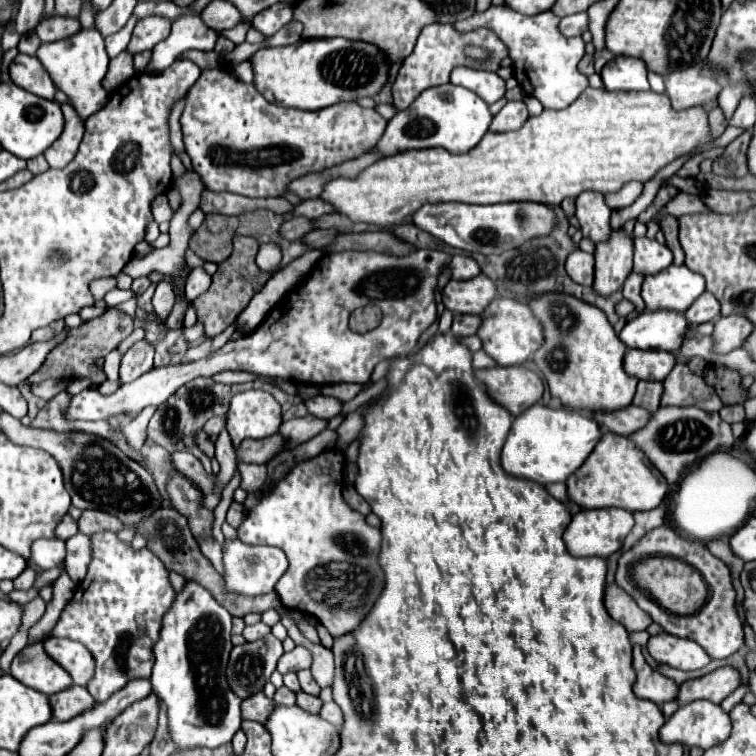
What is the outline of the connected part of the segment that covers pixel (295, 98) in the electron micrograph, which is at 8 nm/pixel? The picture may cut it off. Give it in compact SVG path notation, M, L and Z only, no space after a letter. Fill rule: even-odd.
M325 38L325 40L303 40L291 46L277 46L277 48L261 48L251 56L253 68L253 84L263 94L267 102L275 102L285 108L303 108L303 110L319 110L333 106L345 100L357 100L363 96L373 96L381 90L387 82L389 64L385 54L367 44L367 42L353 42L345 38Z

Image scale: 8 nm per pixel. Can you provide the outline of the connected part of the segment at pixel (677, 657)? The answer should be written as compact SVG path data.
M673 634L651 636L647 642L647 650L659 664L669 664L679 670L699 670L711 662L709 654L693 640L677 638Z

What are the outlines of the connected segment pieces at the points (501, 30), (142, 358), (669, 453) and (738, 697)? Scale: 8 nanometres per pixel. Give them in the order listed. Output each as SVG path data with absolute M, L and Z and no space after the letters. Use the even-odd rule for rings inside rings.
M491 6L485 12L475 12L471 18L455 24L461 32L471 32L477 28L487 28L499 34L513 60L513 76L519 82L525 96L537 98L543 108L561 110L567 108L575 98L589 86L587 76L577 70L579 60L585 54L585 42L577 38L567 38L559 32L559 18L549 10L535 16L523 16L509 6Z
M147 340L135 342L121 358L121 366L119 366L121 382L123 384L125 382L133 382L141 374L149 372L153 368L153 354L155 354L153 344L149 344Z
M669 406L669 408L659 408L657 412L653 412L653 418L649 418L647 426L643 426L641 430L637 430L637 434L631 434L629 440L645 452L645 456L649 458L649 462L663 474L663 478L667 478L669 482L669 492L663 500L665 508L669 508L669 498L671 492L675 488L675 484L679 482L681 474L693 466L695 462L703 460L705 456L717 452L717 450L725 450L733 446L733 434L731 434L731 426L727 422L723 422L719 418L717 412L705 412L697 406Z
M741 684L741 686L739 686L735 692L733 692L733 694L729 694L729 696L727 696L727 698L721 702L723 710L725 710L725 712L729 712L729 710L731 710L735 704L739 704L739 702L743 700L743 696L745 696L747 692L749 692L749 684Z

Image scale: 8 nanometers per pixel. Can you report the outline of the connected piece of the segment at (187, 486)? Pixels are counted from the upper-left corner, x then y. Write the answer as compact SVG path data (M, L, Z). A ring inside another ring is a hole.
M175 474L167 482L167 496L171 500L171 508L187 518L189 530L197 542L211 536L215 514L203 506L203 492L195 484L185 476Z

